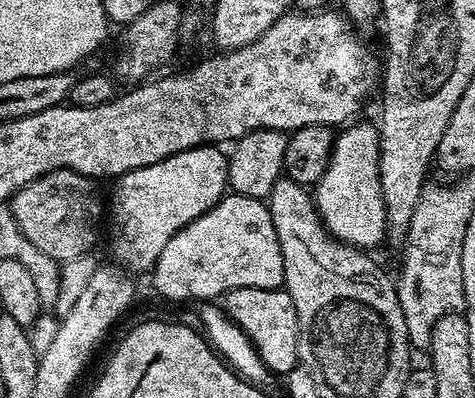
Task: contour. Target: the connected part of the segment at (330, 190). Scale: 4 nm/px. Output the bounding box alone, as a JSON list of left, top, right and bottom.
[313,121,387,248]

